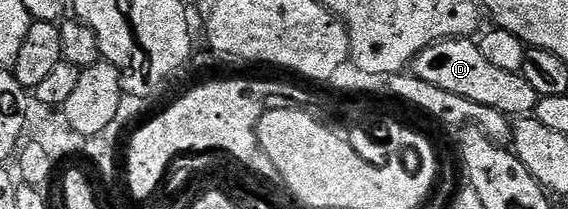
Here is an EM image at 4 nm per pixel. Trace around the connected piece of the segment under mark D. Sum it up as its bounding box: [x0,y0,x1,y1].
[412,38,540,116]

